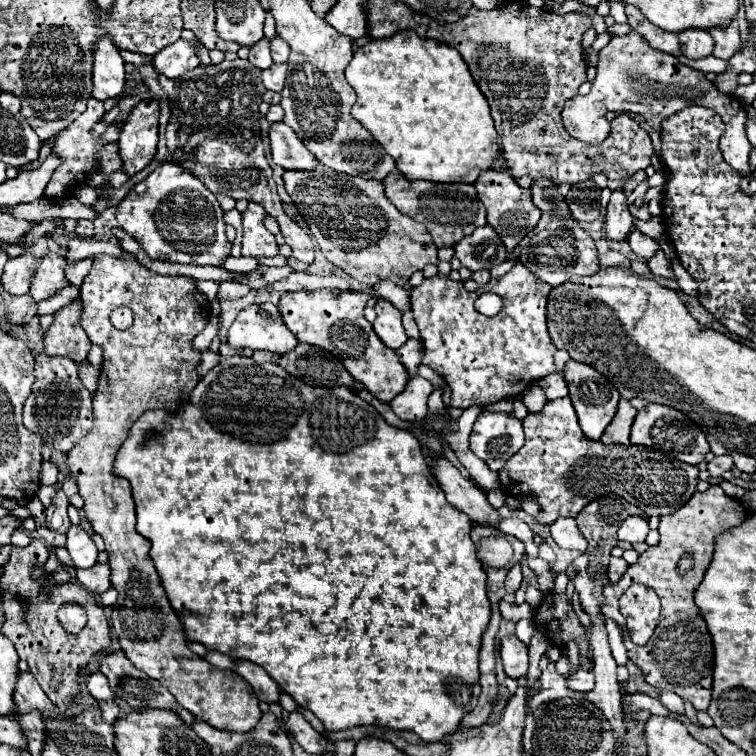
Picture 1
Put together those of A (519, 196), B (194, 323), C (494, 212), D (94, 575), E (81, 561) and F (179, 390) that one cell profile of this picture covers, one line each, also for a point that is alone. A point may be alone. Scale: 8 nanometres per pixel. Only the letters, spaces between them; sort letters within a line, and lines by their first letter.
A C
B F
D
E

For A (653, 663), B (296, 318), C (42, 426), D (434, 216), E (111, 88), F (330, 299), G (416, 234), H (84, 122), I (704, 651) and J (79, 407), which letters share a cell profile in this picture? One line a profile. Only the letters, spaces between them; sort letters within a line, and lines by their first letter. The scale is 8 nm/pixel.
A I
B F
C J
D
E
G
H

